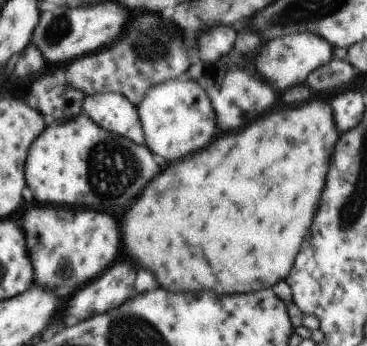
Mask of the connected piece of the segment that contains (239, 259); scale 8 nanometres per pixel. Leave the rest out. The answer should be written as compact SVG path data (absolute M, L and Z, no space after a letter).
M312 100L308 104L302 104L298 108L282 108L282 110L274 110L264 114L262 118L258 118L256 122L248 124L244 130L240 132L230 132L226 136L216 138L210 146L206 146L204 150L174 162L168 166L168 174L164 174L164 170L150 182L150 190L146 186L146 190L142 192L142 196L134 202L134 206L126 212L124 222L120 226L122 230L122 240L124 246L128 250L128 254L144 264L148 270L154 272L158 284L170 292L186 292L186 290L214 290L218 294L240 294L240 292L254 292L254 290L262 290L262 288L270 288L272 284L276 284L278 280L284 280L288 276L288 272L292 270L294 258L300 252L300 246L312 226L312 218L316 216L318 210L318 200L320 194L324 190L324 182L326 182L326 174L328 174L328 166L330 166L330 156L332 156L332 148L338 142L338 130L334 124L334 116L332 116L332 108L330 104L322 102L322 100Z

